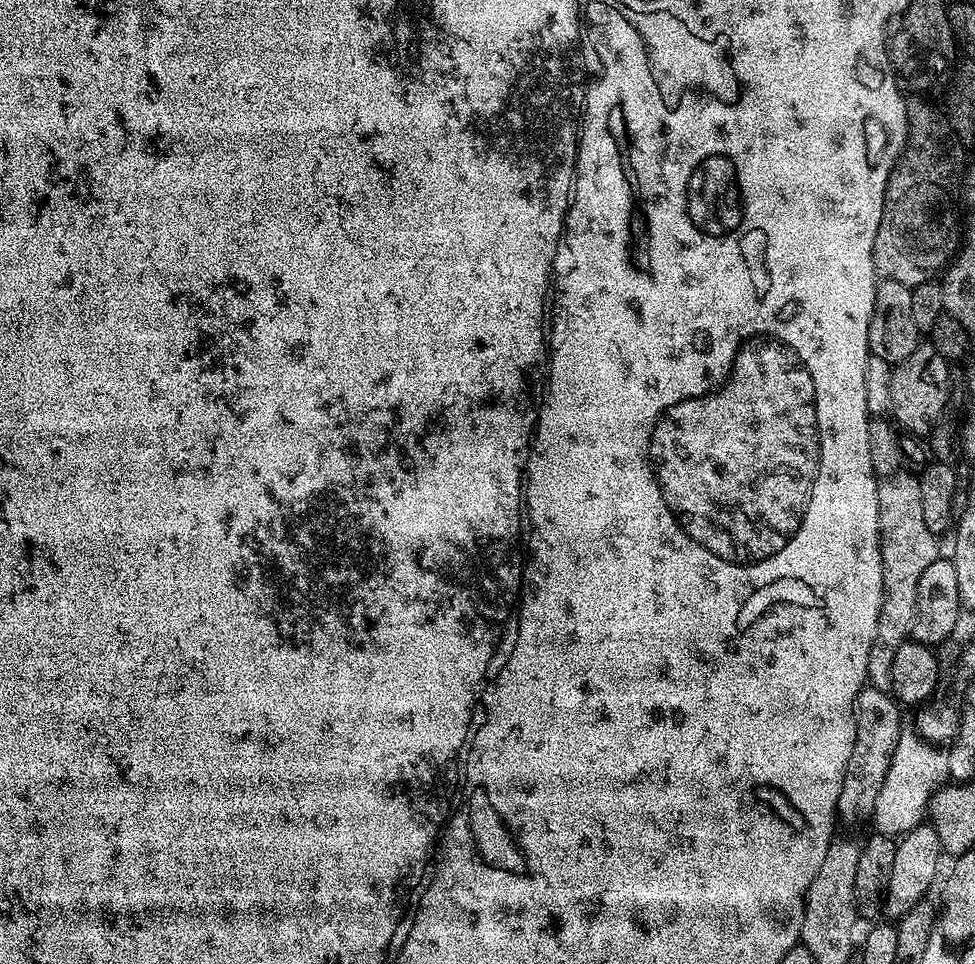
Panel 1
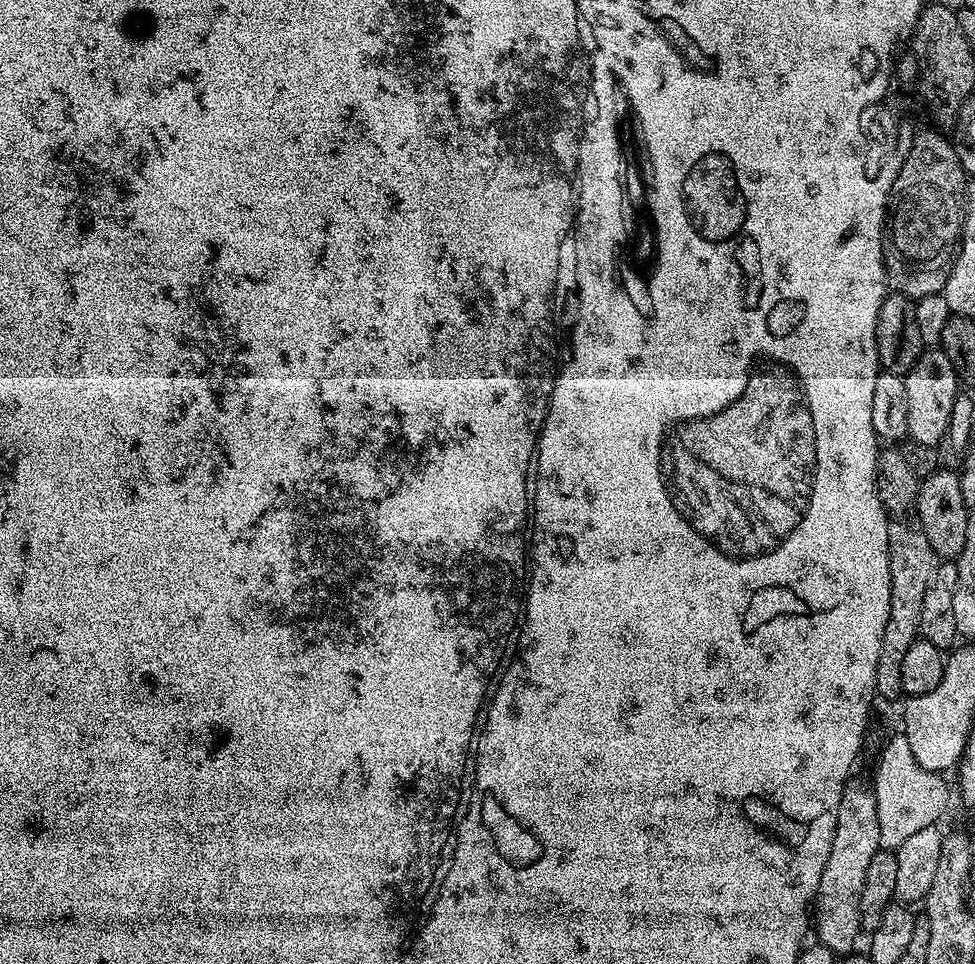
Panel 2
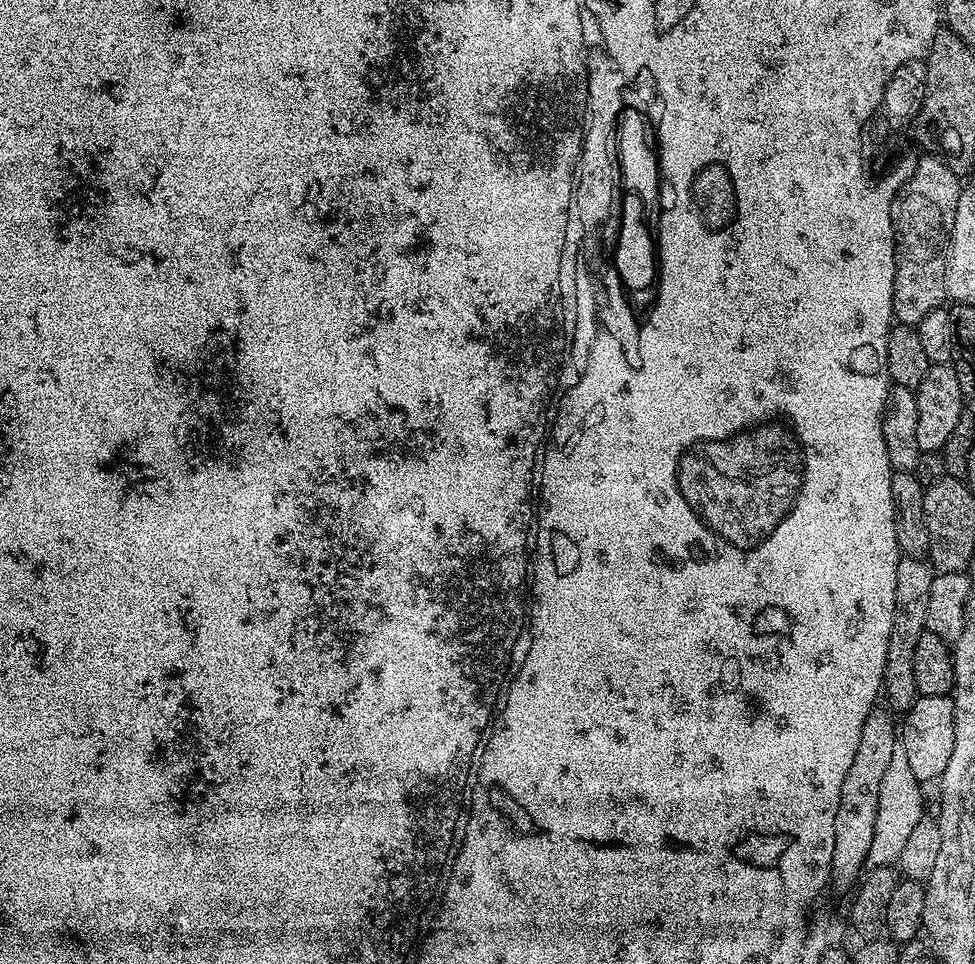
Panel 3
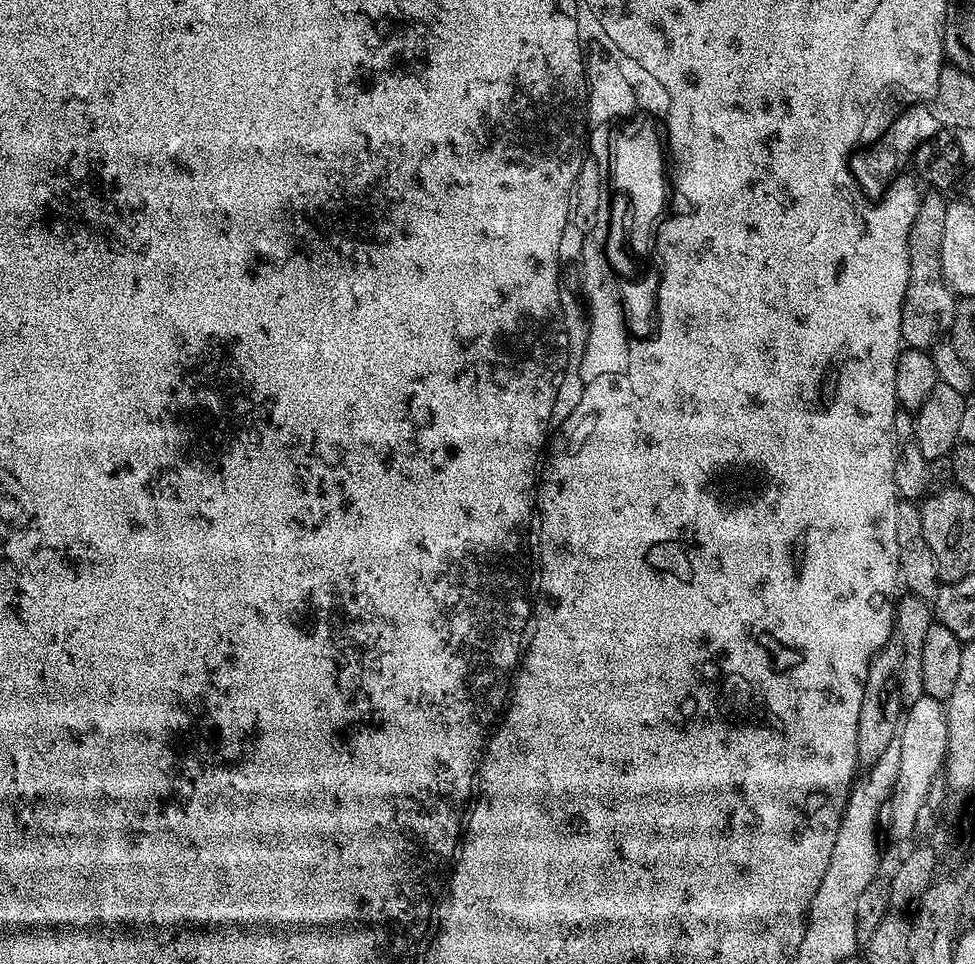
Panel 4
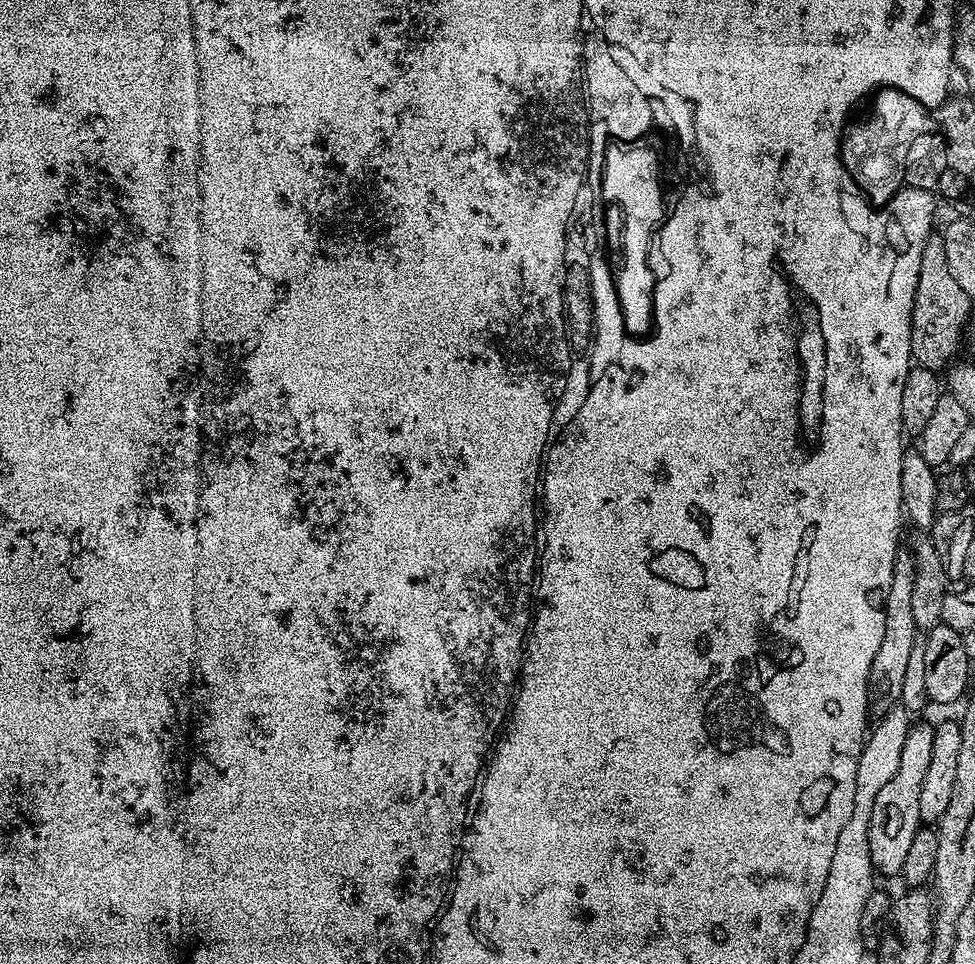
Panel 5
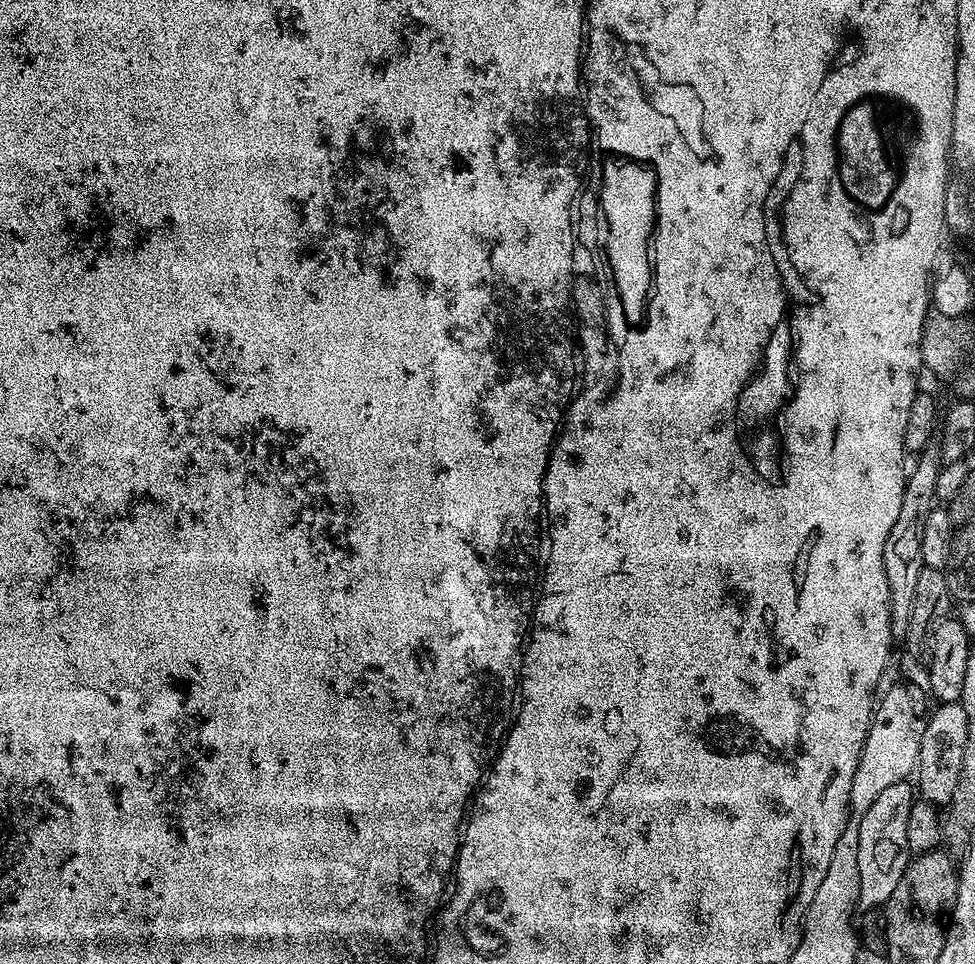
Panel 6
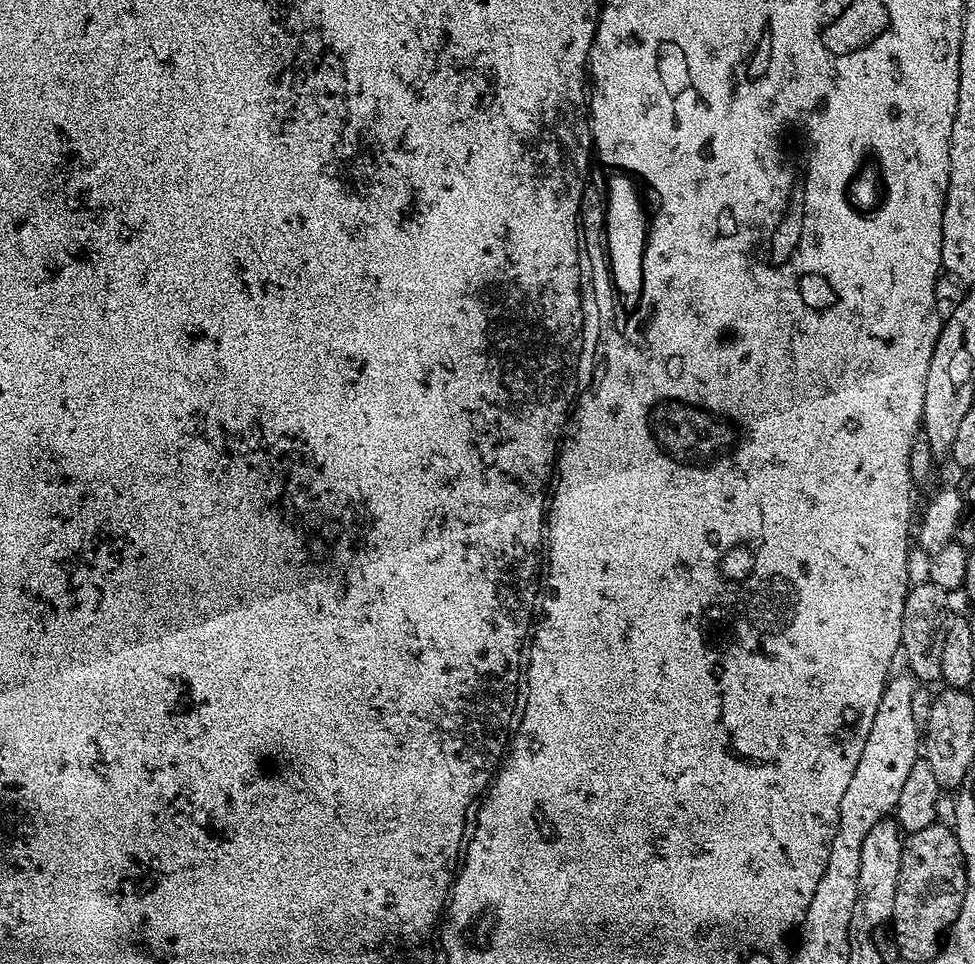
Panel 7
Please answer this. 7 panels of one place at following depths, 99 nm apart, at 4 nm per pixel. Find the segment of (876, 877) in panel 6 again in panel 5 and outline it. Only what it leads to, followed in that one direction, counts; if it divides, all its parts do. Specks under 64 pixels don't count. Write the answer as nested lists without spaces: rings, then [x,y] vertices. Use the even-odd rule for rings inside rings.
[[[913,723],[906,734],[906,746],[902,746],[902,759],[898,762],[898,774],[878,790],[878,798],[874,798],[874,810],[870,814],[870,822],[866,825],[866,842],[870,846],[870,858],[873,869],[884,876],[896,876],[902,870],[902,862],[906,862],[906,854],[910,850],[910,842],[914,842],[916,829],[921,827],[918,797],[922,795],[922,778],[926,778],[926,770],[930,770],[930,754],[934,752],[934,727],[929,724]]]

